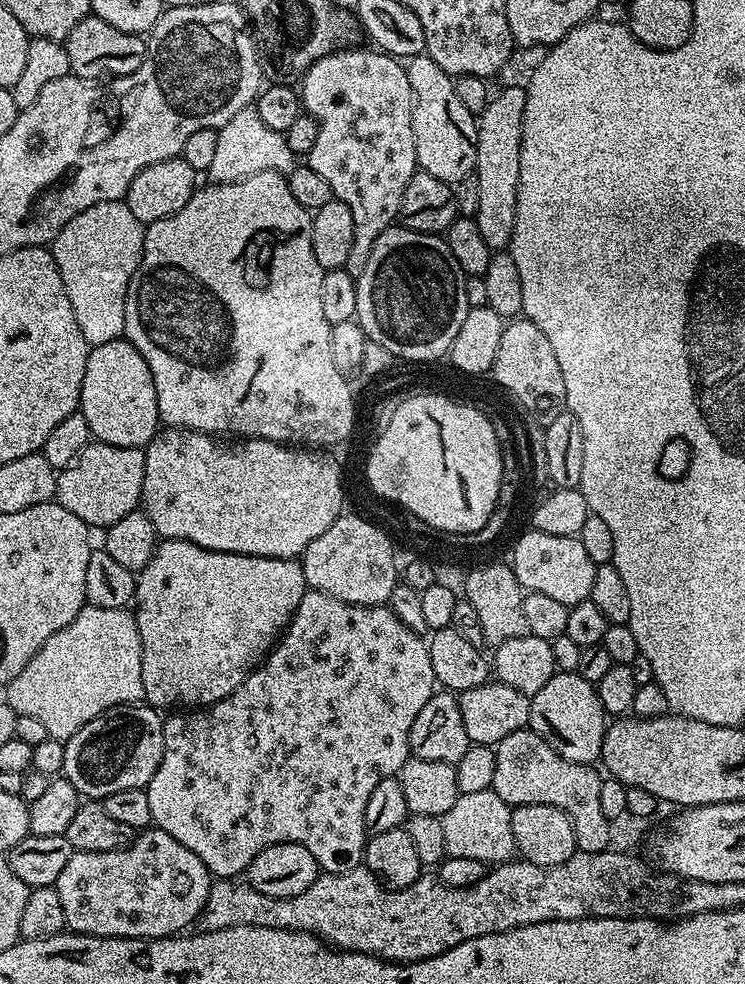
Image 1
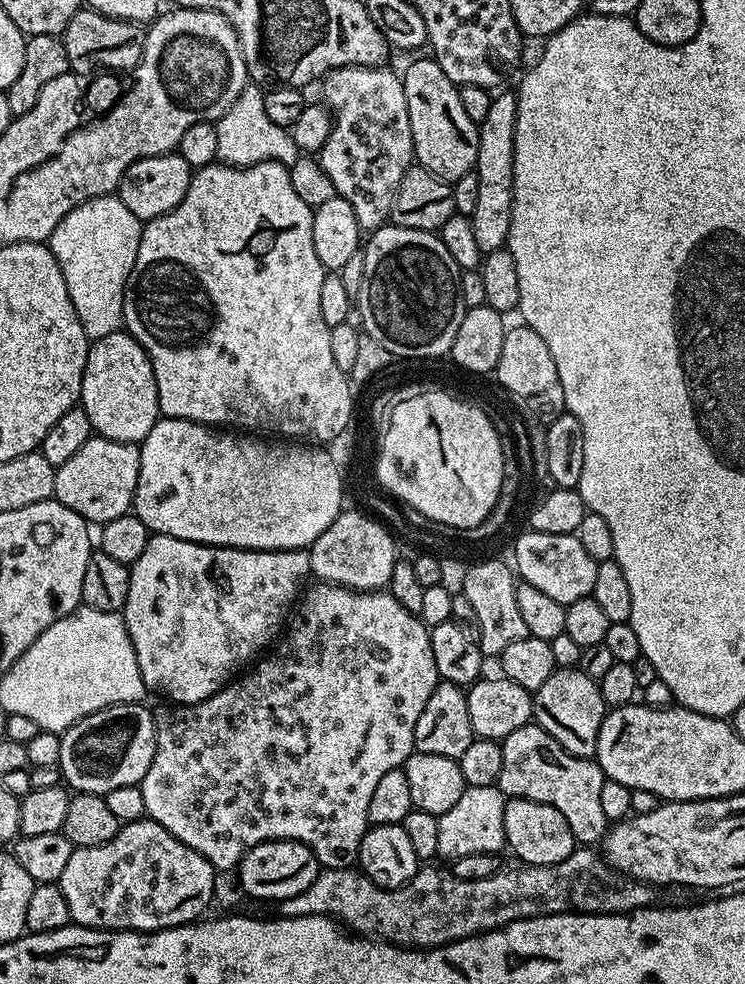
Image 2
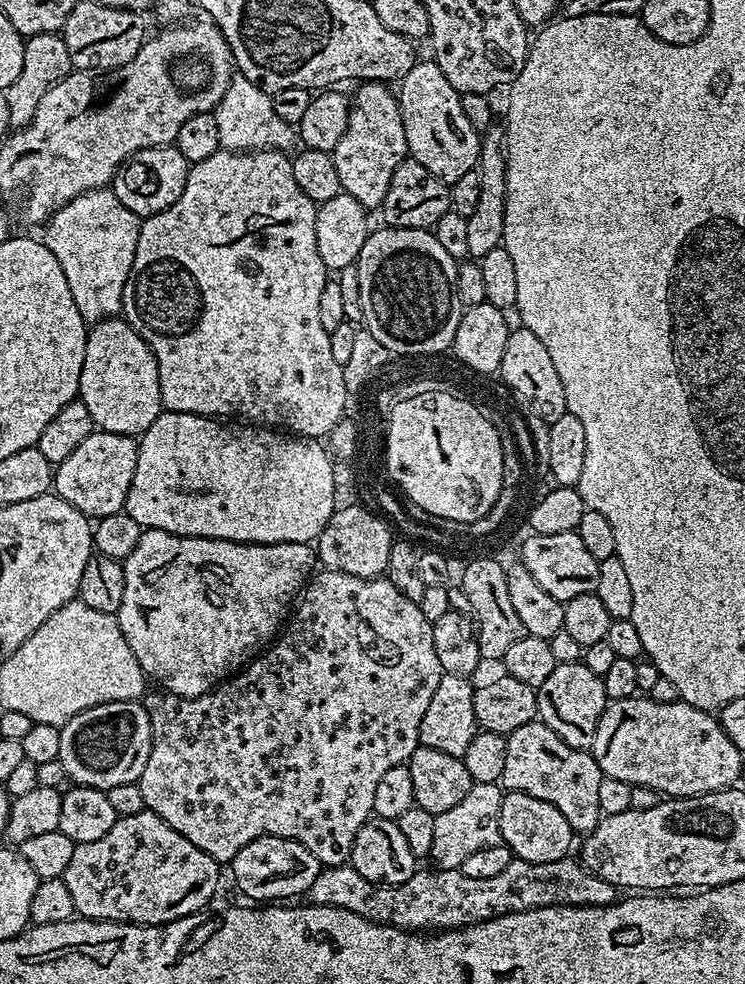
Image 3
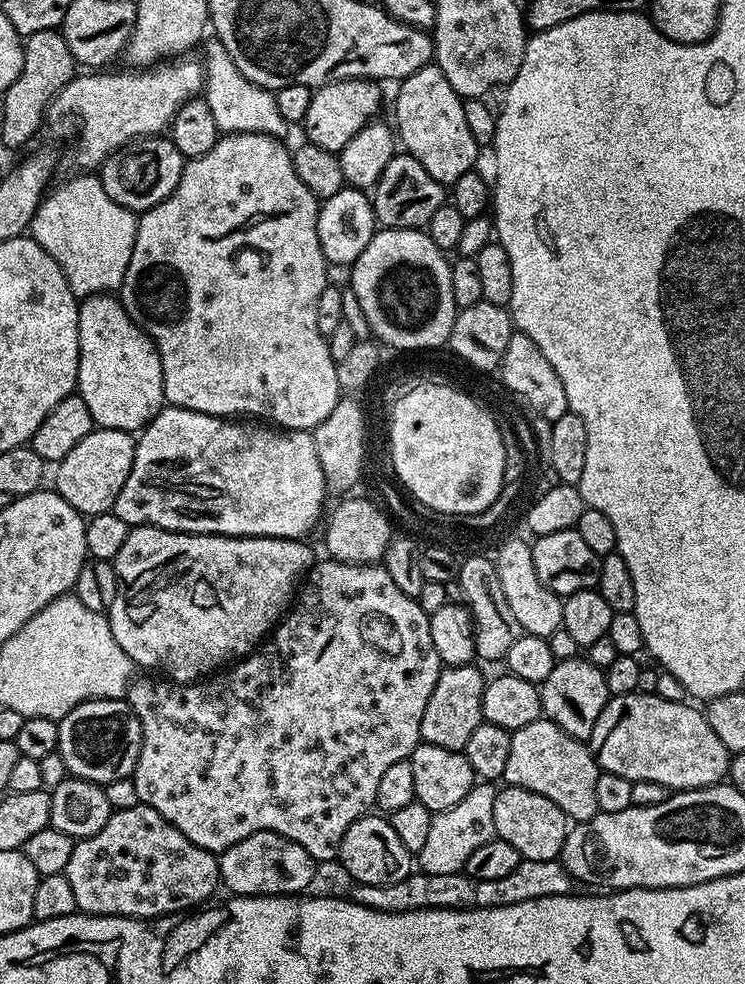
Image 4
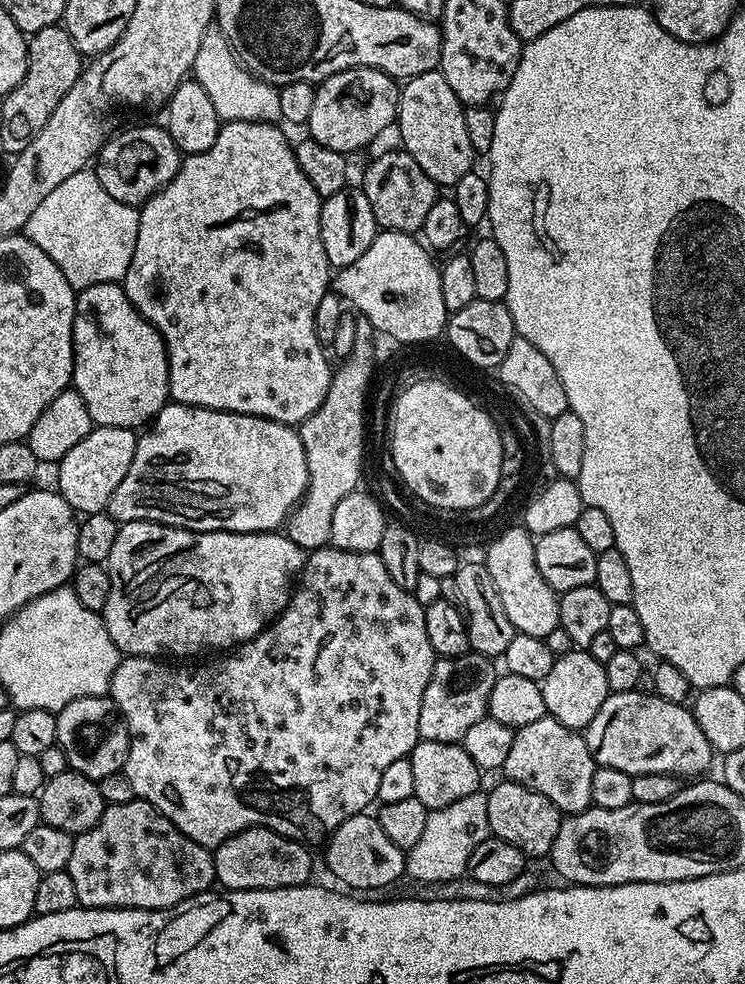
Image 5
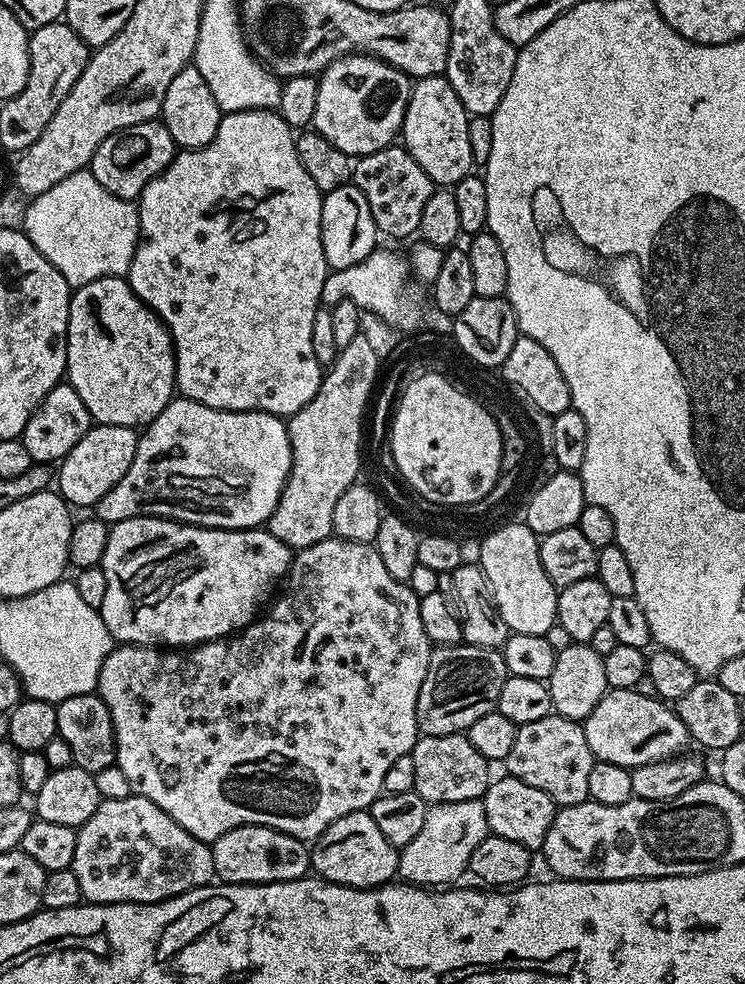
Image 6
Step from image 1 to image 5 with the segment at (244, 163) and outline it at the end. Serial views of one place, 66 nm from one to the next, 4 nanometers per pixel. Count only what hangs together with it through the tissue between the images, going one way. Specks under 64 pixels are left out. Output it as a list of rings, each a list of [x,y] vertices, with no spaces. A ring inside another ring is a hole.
[[[210,30],[202,38],[202,46],[198,46],[198,58],[194,58],[191,75],[202,86],[202,90],[206,90],[210,102],[214,102],[214,110],[221,121],[245,120],[270,124],[280,120],[280,88],[252,75],[237,60],[220,31]]]

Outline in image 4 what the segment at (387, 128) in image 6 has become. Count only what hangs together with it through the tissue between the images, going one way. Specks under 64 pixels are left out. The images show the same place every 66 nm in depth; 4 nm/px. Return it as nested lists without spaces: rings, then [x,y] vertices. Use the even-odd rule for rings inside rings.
[[[335,80],[333,84],[323,84],[315,89],[310,102],[310,110],[306,110],[306,118],[302,122],[302,129],[307,143],[322,146],[322,150],[330,150],[339,154],[367,124],[373,123],[376,111],[380,108],[379,83],[370,80]]]

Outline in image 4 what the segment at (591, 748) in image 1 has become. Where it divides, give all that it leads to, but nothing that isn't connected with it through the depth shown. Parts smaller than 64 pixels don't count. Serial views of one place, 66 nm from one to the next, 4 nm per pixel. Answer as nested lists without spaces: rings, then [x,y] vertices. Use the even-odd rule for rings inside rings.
[[[587,658],[562,660],[550,670],[550,678],[546,678],[539,689],[543,715],[575,740],[591,741],[598,714],[602,714],[610,699],[604,669],[594,666]]]

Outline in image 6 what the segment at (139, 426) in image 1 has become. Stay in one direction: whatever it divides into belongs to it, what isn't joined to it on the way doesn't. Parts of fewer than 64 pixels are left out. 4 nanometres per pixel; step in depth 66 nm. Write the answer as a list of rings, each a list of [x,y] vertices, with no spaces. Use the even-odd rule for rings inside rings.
[[[122,276],[98,278],[73,291],[68,319],[68,337],[66,338],[66,362],[68,363],[67,383],[72,384],[74,390],[78,390],[78,398],[86,402],[86,410],[92,415],[96,424],[117,424],[127,428],[147,426],[154,418],[158,418],[158,414],[162,414],[162,410],[172,401],[176,392],[176,351],[172,349],[172,335],[168,333],[168,328],[160,321],[159,316],[137,298],[127,279]]]

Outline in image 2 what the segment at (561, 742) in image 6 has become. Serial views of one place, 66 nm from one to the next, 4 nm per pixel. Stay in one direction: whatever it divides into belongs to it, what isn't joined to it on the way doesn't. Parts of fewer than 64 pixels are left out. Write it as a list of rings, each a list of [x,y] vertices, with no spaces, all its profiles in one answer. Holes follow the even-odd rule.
[[[535,722],[514,730],[514,734],[503,740],[500,749],[502,774],[498,787],[505,797],[554,806],[554,810],[566,818],[577,845],[596,846],[603,841],[610,827],[600,800],[602,782],[606,777],[595,759],[570,754]]]

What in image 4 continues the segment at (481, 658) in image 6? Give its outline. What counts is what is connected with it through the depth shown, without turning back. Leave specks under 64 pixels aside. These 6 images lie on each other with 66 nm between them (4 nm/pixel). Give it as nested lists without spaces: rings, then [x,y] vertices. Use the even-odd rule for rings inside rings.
[[[475,663],[454,664],[441,671],[438,682],[434,686],[434,694],[430,694],[430,702],[426,702],[426,710],[422,714],[420,738],[423,743],[442,746],[446,750],[454,750],[455,752],[464,749],[466,741],[470,739],[470,734],[482,722],[482,694],[484,693],[486,676],[483,676],[476,667]]]

